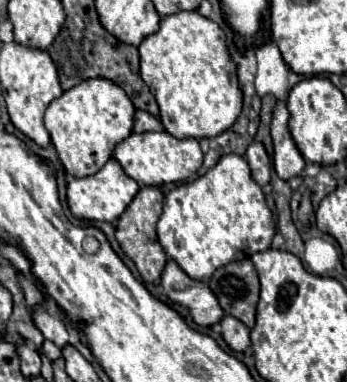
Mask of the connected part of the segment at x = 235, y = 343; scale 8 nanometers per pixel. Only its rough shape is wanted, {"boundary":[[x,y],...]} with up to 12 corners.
{"boundary":[[224,315],[222,337],[230,349],[250,347],[250,329]]}

